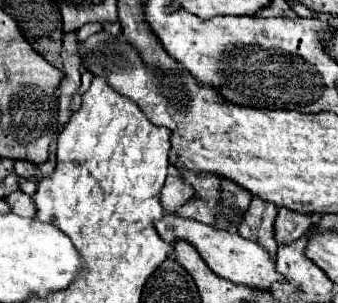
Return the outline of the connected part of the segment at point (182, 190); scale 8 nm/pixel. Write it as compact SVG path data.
M172 168L170 174L168 174L168 178L166 178L166 184L164 184L164 188L162 188L162 194L160 194L160 200L162 200L164 210L174 212L174 210L176 210L180 204L184 204L192 194L194 194L192 188L186 186L186 184L182 184L176 168Z

